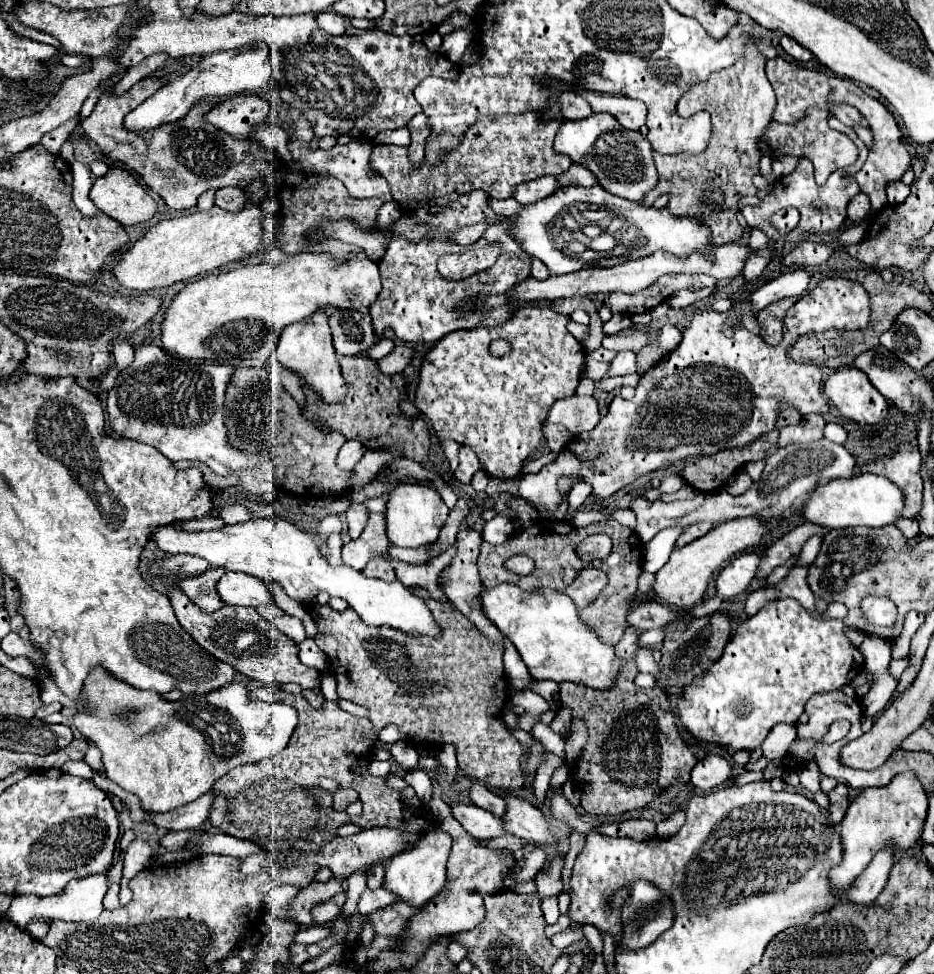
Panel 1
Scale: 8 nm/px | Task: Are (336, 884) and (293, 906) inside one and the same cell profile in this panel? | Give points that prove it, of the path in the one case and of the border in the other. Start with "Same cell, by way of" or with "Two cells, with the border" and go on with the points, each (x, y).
Same cell, by way of (314, 895)

